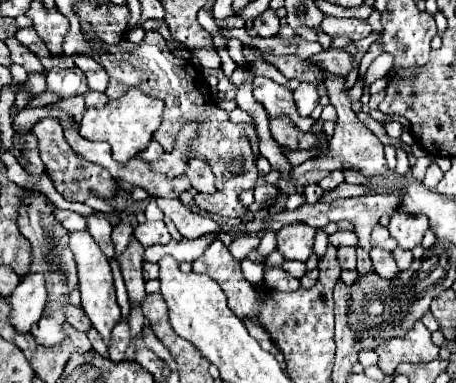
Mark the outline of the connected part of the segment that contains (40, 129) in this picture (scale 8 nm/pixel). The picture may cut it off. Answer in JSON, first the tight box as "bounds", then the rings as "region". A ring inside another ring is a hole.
{"bounds":[33,119,119,201],"region":[[[41,119],[35,127],[33,133],[39,139],[39,151],[41,151],[41,161],[45,165],[45,171],[49,175],[49,179],[53,181],[55,189],[67,199],[67,201],[87,201],[89,197],[103,197],[103,199],[111,199],[119,187],[117,181],[111,177],[109,171],[101,169],[95,163],[89,163],[85,159],[81,159],[71,147],[69,143],[65,143],[63,137],[63,127],[61,123],[57,123],[57,119]]]}

